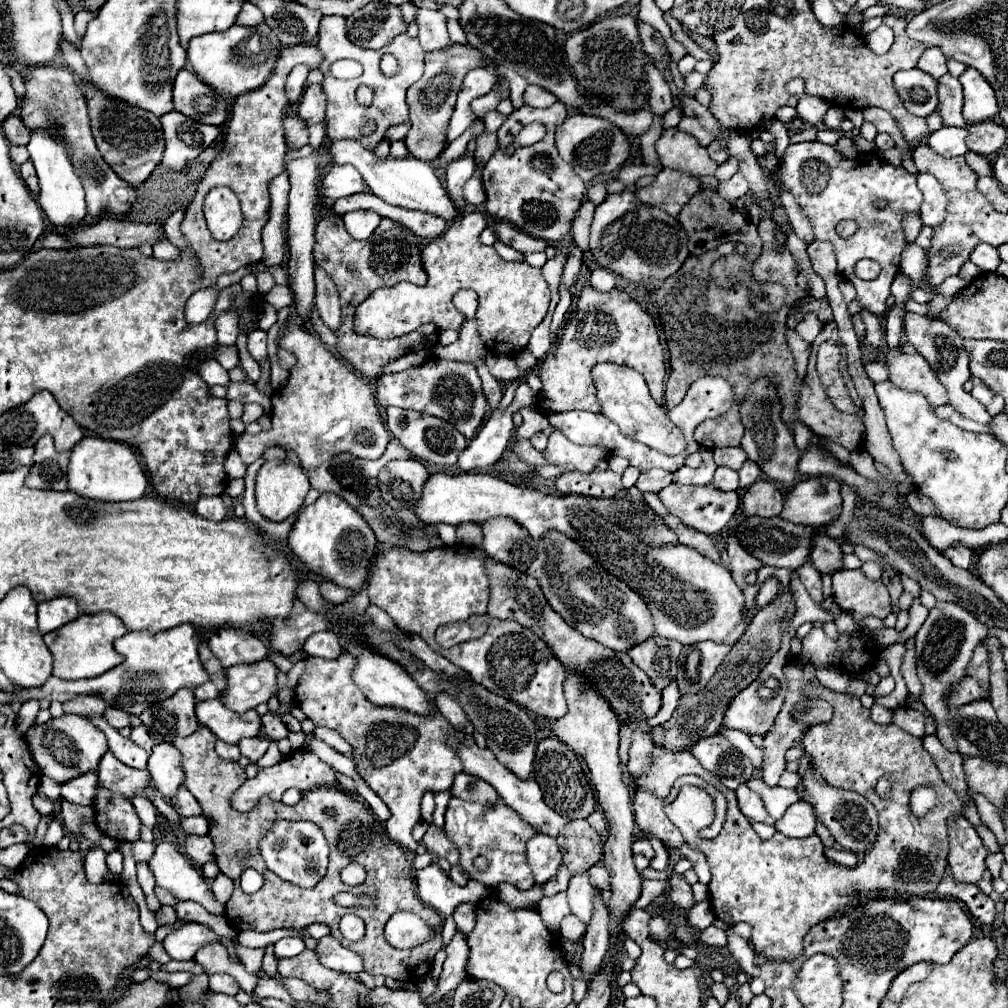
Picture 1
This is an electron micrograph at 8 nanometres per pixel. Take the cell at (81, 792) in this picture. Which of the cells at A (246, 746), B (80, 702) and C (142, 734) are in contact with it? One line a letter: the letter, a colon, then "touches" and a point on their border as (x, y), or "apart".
A: apart
B: apart
C: apart

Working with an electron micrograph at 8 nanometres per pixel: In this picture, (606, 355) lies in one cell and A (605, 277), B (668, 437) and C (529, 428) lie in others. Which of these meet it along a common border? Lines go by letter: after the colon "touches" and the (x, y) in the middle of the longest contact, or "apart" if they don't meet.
A: touches (599, 290)
B: touches (629, 367)
C: touches (540, 412)

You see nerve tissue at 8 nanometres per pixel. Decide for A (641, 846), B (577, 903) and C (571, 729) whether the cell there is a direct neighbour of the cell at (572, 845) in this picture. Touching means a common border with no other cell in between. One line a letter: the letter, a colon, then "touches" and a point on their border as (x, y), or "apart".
A: apart
B: touches (580, 870)
C: touches (602, 849)

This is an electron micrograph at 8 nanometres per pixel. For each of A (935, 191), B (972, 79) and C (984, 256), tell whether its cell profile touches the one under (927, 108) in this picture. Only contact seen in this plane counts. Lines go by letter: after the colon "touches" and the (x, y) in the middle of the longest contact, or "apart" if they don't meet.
A: apart
B: apart
C: apart

